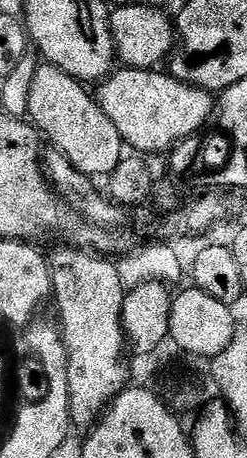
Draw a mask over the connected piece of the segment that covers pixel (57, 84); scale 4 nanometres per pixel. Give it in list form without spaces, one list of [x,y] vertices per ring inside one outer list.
[[[48,63],[38,64],[35,79],[31,79],[31,103],[29,104],[28,120],[47,138],[56,152],[64,155],[80,173],[85,173],[91,179],[108,178],[119,167],[123,158],[123,142],[119,131],[115,131],[115,123],[107,119],[101,110],[101,102],[96,96],[88,93],[82,82],[76,81],[71,75],[64,73],[59,67]]]

